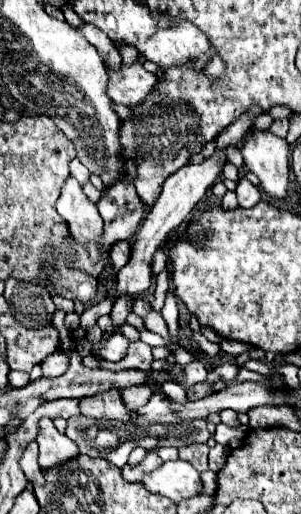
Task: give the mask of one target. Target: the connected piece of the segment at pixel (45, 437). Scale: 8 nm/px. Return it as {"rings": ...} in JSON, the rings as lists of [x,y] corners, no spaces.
{"rings":[[[50,419],[40,421],[40,433],[38,433],[38,445],[40,445],[40,467],[42,469],[52,469],[56,465],[68,463],[78,457],[78,445],[68,439],[66,435],[58,433],[54,423]]]}

